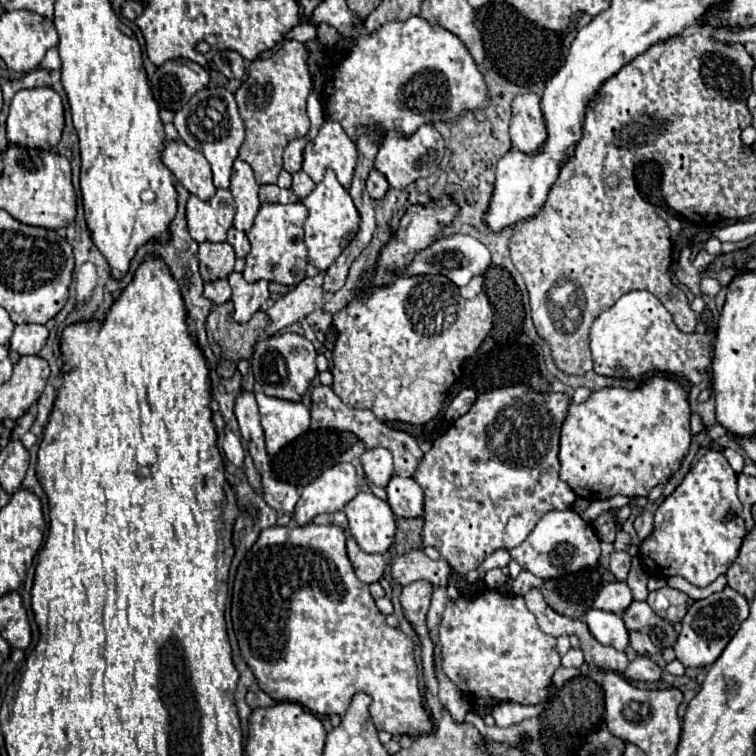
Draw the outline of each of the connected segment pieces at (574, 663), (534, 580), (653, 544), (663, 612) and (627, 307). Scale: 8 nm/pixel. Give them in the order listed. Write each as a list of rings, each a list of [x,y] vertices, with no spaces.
[[[570,649],[564,657],[562,657],[562,667],[582,667],[584,657],[580,649]]]
[[[520,571],[518,577],[510,579],[510,587],[512,587],[514,595],[524,595],[524,593],[528,593],[530,589],[540,587],[540,585],[542,585],[542,579],[536,577],[536,575],[532,575],[532,573],[528,573],[528,571]]]
[[[710,449],[654,513],[654,531],[640,547],[642,563],[650,561],[664,577],[680,575],[696,587],[710,585],[726,573],[746,535],[744,519],[722,523],[722,517],[728,511],[742,511],[736,493],[736,473],[720,451]]]
[[[668,585],[658,591],[652,591],[648,597],[648,603],[654,609],[654,613],[670,623],[680,621],[686,615],[686,601],[688,601],[686,593],[672,589]]]
[[[630,291],[620,297],[594,321],[590,331],[594,371],[622,379],[632,379],[648,371],[670,371],[698,385],[706,379],[706,367],[712,359],[708,347],[708,335],[682,333],[666,307],[648,291]]]

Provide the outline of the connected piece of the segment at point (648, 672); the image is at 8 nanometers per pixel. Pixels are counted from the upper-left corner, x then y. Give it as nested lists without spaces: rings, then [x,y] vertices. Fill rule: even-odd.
[[[638,655],[636,659],[630,661],[628,669],[624,671],[624,677],[634,679],[634,681],[658,681],[660,679],[660,667],[652,659]]]

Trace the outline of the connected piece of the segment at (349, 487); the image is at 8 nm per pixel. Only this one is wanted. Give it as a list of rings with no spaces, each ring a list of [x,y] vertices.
[[[336,463],[326,469],[316,481],[304,487],[294,519],[298,525],[308,525],[314,515],[340,511],[358,493],[358,477],[352,463]]]

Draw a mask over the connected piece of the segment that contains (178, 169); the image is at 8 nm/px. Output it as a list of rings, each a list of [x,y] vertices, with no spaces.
[[[182,139],[166,141],[160,151],[162,163],[172,171],[172,175],[198,199],[210,199],[216,191],[212,183],[212,171],[208,161],[200,151],[190,149]]]

